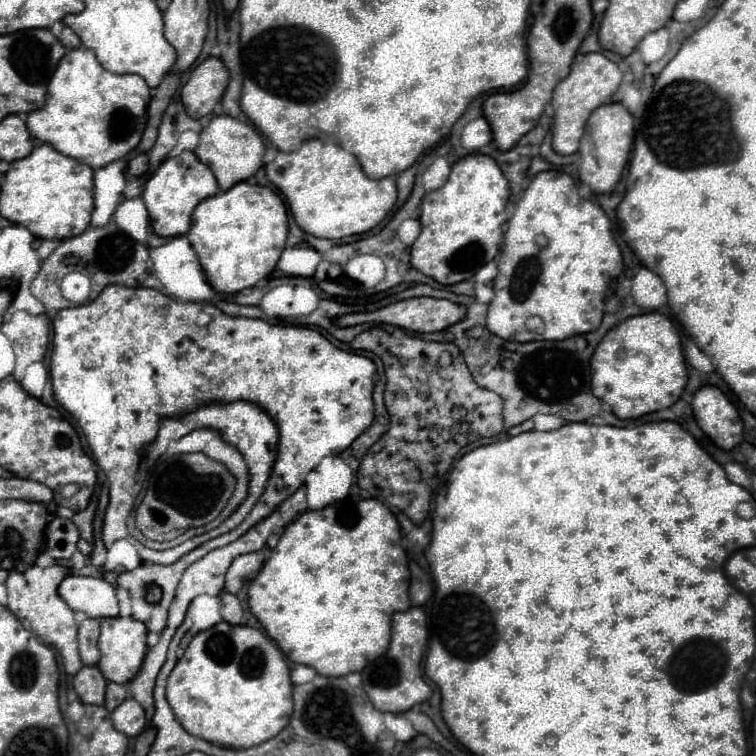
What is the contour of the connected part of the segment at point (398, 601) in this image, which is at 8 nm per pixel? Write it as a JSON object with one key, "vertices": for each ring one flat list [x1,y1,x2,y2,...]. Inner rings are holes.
{"vertices":[[347,498,341,502,335,502,333,506,327,506,325,510,307,510,301,514,297,520,293,520,285,532,281,534,275,550,271,550,269,558,265,560,261,572,251,580,249,584,249,608,255,614,255,618,261,622,265,632,277,642,277,646,283,650,283,654,295,662,295,664,305,664,315,668,323,676,347,676,351,672,361,672,369,662,379,658,391,640,391,616,399,610,407,610,411,606,409,602,409,562,407,554,399,544,401,540,401,530,395,514,377,498,363,498,359,502]]}

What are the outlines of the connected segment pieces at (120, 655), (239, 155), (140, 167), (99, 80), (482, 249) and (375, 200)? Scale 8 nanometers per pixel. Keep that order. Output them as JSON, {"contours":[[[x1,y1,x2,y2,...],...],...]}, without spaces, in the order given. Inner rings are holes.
{"contours":[[[103,618,101,620,101,636,99,636,99,650,101,650,101,660,99,660,99,670,109,682,117,684,127,684,141,668,143,658,147,654,147,628,143,622,137,622,135,618]],[[221,114,221,116,211,118,211,122,201,130,199,144,201,146,195,148,195,154,201,162,205,162,213,170,221,190,229,190,237,182,243,182,243,180,251,178,263,166,265,144,261,140,259,132,253,126,249,126,245,122,239,122,231,116]],[[139,154,135,158,129,160,129,166,127,166,127,172,129,176,143,176,147,172,147,156,145,154]],[[79,46,61,58,47,86,47,104,27,114,27,128,57,152,81,160,91,168,101,168,137,148,137,140,127,138,145,130,149,100,151,90,141,76,111,74,97,62,91,50]],[[469,154,457,160,445,186,423,198,421,234,411,246,411,266,445,286,471,280,499,252,509,196,509,182,491,156]],[[321,138,307,140,295,152,287,152,287,154,279,152,273,162,265,164,265,172,267,172,267,178,287,198,297,226,317,238,331,238,331,240,338,241,339,238,345,238,345,236,363,234,380,224,397,200,397,186,395,186,393,176,381,178,381,180,367,178,359,166,357,158,351,152,345,152,341,146,337,146,333,142,325,142]]]}

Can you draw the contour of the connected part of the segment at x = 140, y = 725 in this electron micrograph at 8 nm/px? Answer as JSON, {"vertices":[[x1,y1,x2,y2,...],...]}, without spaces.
{"vertices":[[127,698,111,712,111,722,125,736,137,736,145,728,145,712,137,700]]}

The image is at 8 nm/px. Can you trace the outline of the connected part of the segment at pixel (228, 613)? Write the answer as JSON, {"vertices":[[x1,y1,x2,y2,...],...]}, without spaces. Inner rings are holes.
{"vertices":[[223,592,219,596,219,604,221,604,221,614,223,614,223,620,227,620,229,624,241,624,241,616,243,616,243,608,241,608,241,602,235,594,229,594,229,592]]}

